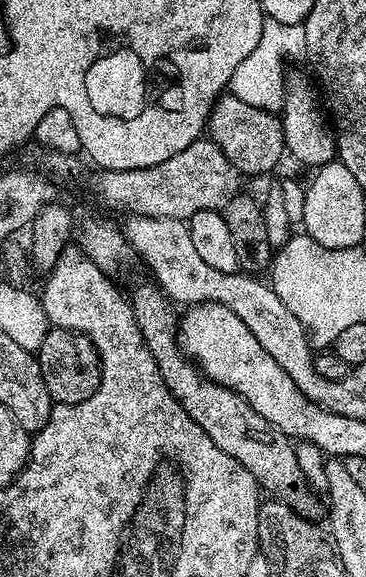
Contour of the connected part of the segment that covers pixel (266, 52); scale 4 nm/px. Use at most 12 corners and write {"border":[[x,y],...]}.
{"border":[[268,19],[254,53],[234,69],[230,94],[279,112],[288,55],[304,50],[301,24]]}

